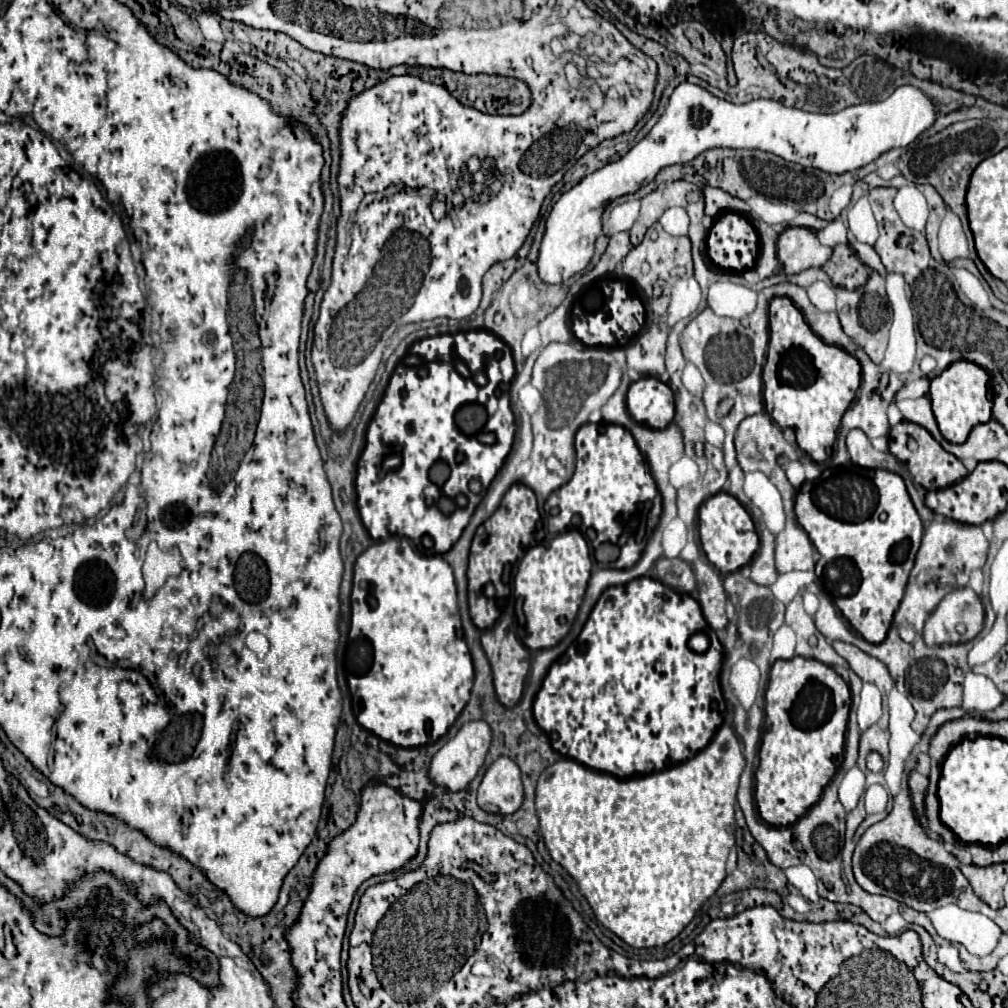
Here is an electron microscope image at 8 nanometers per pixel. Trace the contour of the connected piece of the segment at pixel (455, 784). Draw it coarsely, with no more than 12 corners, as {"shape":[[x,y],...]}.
{"shape":[[474,720],[434,754],[430,778],[452,792],[480,770],[488,722]]}

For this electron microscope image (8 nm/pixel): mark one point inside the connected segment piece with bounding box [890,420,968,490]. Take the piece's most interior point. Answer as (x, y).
(931, 466)

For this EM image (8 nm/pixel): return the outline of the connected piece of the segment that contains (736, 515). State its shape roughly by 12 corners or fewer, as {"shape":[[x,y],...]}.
{"shape":[[718,492],[700,506],[704,554],[722,574],[756,554],[750,514]]}

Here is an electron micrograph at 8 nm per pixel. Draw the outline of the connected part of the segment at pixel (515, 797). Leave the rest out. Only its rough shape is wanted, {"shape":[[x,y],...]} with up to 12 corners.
{"shape":[[500,756],[484,774],[478,806],[514,814],[524,800],[520,768]]}

